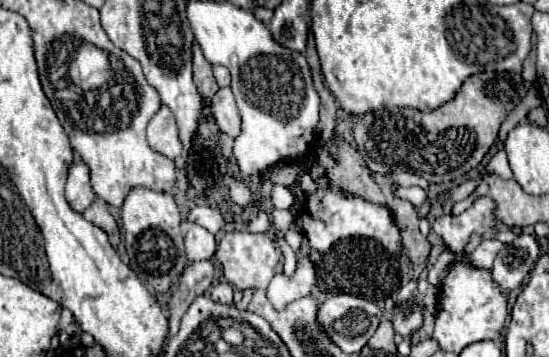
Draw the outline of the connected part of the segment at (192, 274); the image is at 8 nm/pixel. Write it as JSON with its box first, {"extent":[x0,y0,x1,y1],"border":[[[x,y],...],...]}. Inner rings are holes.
{"extent":[165,261,213,341],"border":[[[197,261],[191,263],[183,269],[177,285],[171,289],[171,297],[169,297],[169,331],[165,341],[173,339],[179,331],[179,323],[183,313],[187,311],[189,303],[197,297],[209,291],[211,283],[213,283],[213,263],[211,261]]]}

